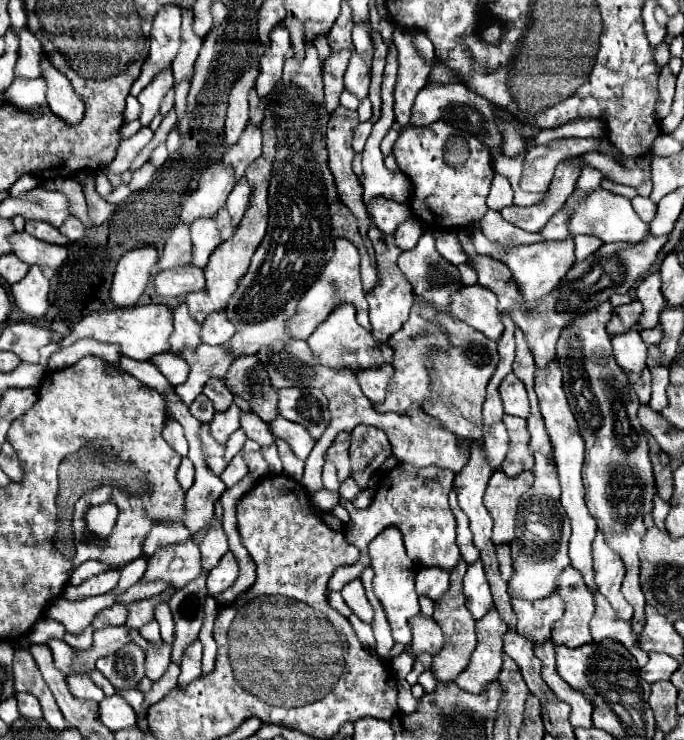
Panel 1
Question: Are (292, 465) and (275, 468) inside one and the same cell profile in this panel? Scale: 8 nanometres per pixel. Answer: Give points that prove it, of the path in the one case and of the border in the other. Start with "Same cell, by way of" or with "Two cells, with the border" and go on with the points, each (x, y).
Two cells, with the border (275, 443), (278, 447), (278, 452), (282, 460), (283, 473)

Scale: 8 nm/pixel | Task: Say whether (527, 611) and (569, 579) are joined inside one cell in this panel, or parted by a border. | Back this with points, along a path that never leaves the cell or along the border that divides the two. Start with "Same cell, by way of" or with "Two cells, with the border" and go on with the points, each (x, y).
Two cells, with the border (551, 639), (551, 631), (553, 625), (563, 616), (564, 613), (564, 601), (561, 599), (561, 596), (558, 593), (555, 593)

